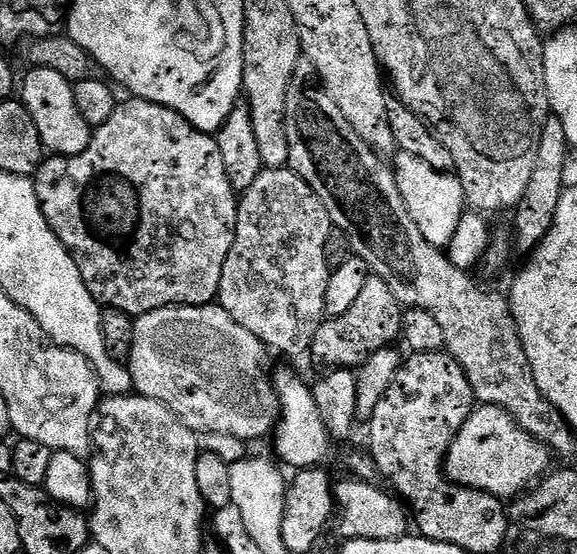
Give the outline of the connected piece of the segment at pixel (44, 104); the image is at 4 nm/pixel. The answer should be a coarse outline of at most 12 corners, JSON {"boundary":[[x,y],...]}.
{"boundary":[[29,67],[19,99],[44,150],[82,155],[91,129],[73,84]]}

